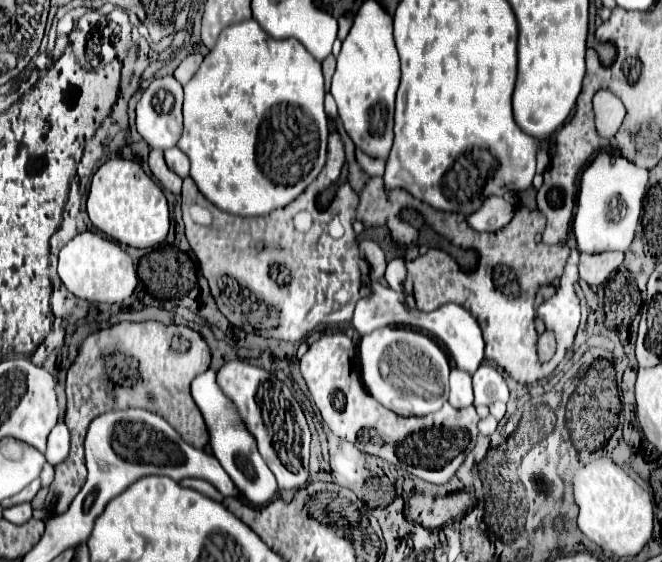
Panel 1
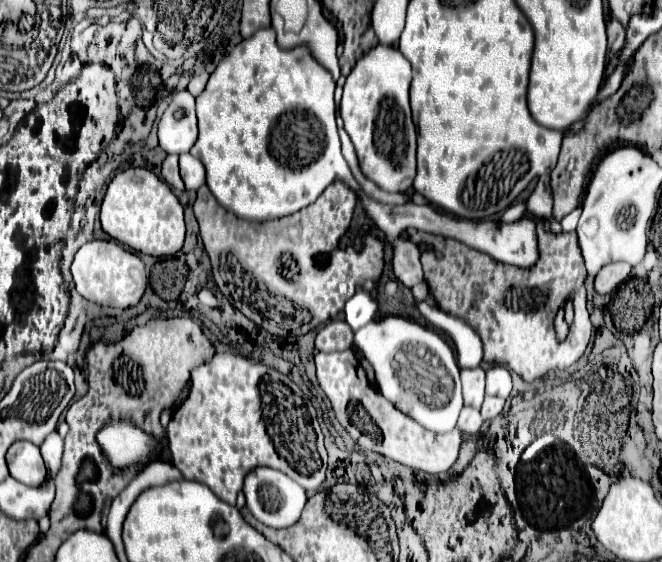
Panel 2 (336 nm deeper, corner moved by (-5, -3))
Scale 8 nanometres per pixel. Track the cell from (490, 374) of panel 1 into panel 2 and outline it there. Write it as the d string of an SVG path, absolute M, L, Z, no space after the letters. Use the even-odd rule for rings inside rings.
M504 366L488 368L488 372L486 372L486 394L508 398L510 392L512 392L512 378L510 378L508 368L504 368Z

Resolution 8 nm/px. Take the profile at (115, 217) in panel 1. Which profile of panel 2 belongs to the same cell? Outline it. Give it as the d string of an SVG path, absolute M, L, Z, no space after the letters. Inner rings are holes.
M146 168L119 171L108 184L100 212L102 230L114 240L156 258L180 252L186 236L184 208L168 184Z

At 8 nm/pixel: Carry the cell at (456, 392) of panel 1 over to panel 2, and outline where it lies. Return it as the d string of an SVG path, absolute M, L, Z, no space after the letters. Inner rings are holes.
M482 368L462 370L462 390L464 390L464 404L480 408L484 400L484 370Z

